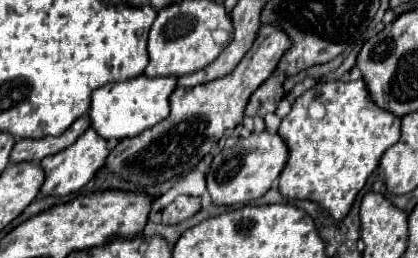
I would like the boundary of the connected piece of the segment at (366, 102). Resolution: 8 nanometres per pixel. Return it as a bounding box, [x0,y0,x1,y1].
[278,80,400,222]

